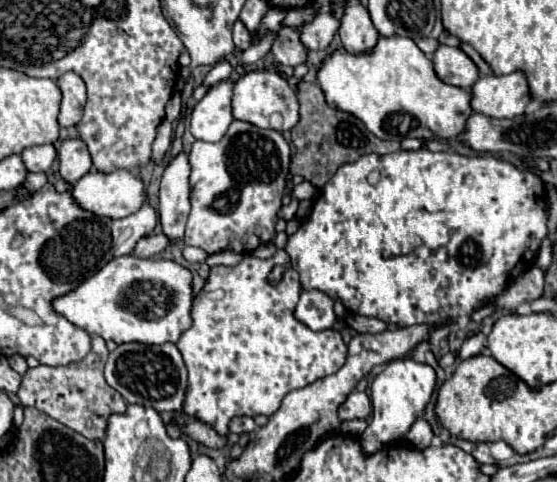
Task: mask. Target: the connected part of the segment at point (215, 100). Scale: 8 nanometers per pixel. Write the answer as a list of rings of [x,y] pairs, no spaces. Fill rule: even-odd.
[[[224,80],[208,90],[208,94],[196,104],[194,112],[190,114],[190,132],[196,140],[204,142],[218,142],[226,128],[232,124],[232,88],[234,80]]]

